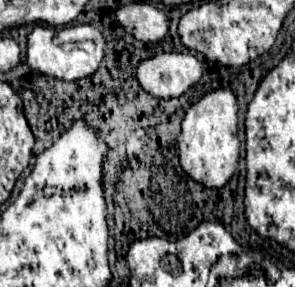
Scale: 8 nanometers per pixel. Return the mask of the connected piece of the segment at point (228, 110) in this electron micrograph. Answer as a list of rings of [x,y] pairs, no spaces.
[[[216,90],[200,98],[184,116],[182,134],[178,138],[178,156],[182,170],[206,188],[222,188],[238,170],[240,140],[236,136],[238,102],[230,90]]]

